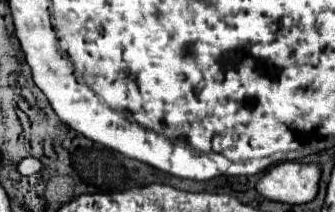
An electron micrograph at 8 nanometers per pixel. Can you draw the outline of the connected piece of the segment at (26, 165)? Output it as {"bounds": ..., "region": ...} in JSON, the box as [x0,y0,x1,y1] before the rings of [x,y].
{"bounds":[19,158,43,174],"region":[[[25,158],[19,164],[19,172],[21,174],[37,174],[41,168],[43,168],[43,162],[37,160],[37,158]]]}

